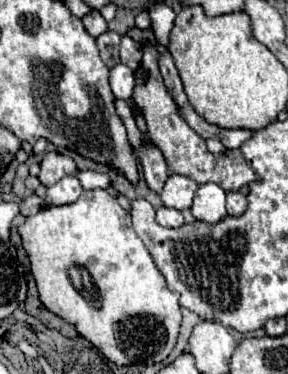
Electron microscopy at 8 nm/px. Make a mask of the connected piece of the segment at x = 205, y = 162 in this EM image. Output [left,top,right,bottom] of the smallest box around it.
[132,44,258,192]

